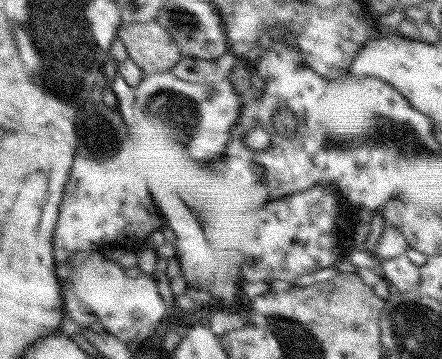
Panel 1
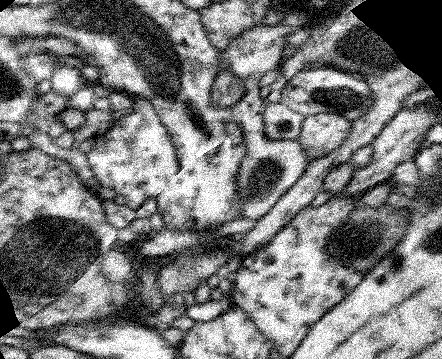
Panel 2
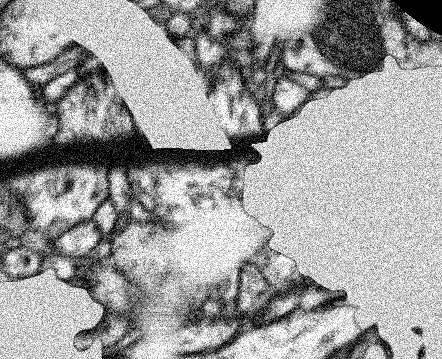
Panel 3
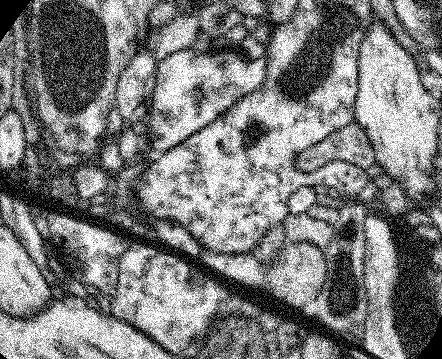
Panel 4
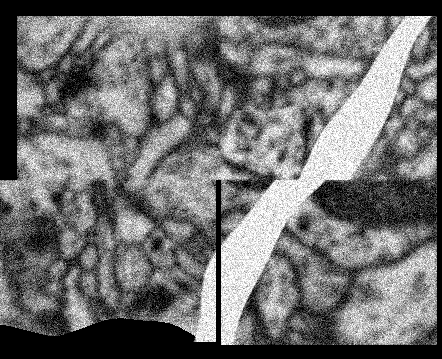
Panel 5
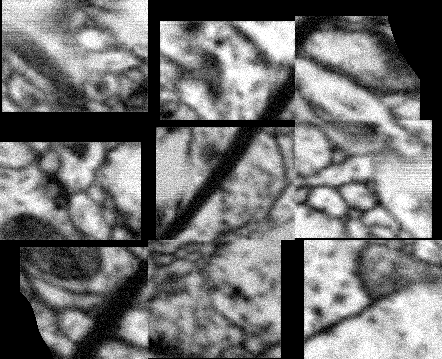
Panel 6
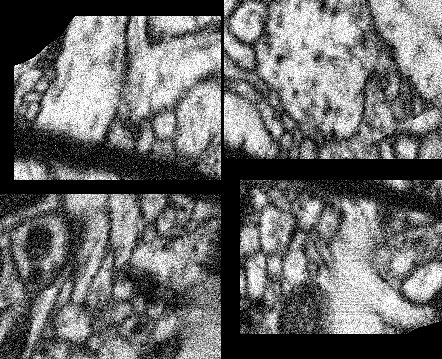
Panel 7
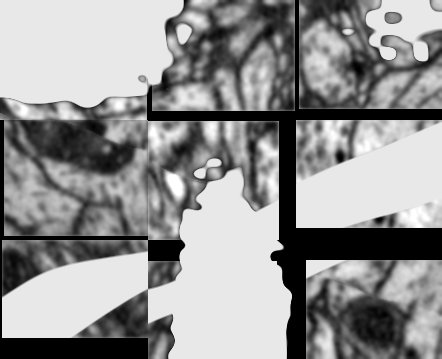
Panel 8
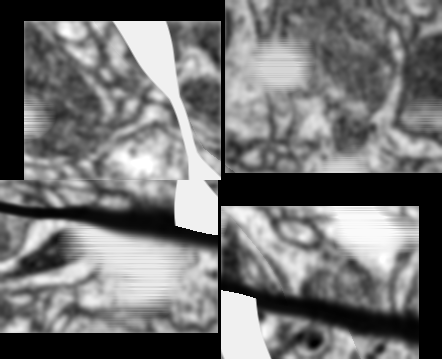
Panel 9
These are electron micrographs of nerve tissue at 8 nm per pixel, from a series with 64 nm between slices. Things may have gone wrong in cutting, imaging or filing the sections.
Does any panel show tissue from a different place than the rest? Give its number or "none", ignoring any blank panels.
9

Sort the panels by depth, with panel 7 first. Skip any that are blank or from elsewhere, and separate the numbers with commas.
7, 3, 6, 4, 5, 2, 8, 1

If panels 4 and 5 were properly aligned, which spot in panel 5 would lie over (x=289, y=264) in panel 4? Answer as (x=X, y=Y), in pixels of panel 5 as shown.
(x=130, y=252)

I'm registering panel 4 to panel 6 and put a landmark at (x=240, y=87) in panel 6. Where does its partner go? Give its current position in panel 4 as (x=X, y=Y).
(x=318, y=103)

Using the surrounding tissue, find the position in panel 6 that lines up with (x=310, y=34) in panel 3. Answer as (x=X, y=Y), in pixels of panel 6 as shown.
(x=103, y=269)

